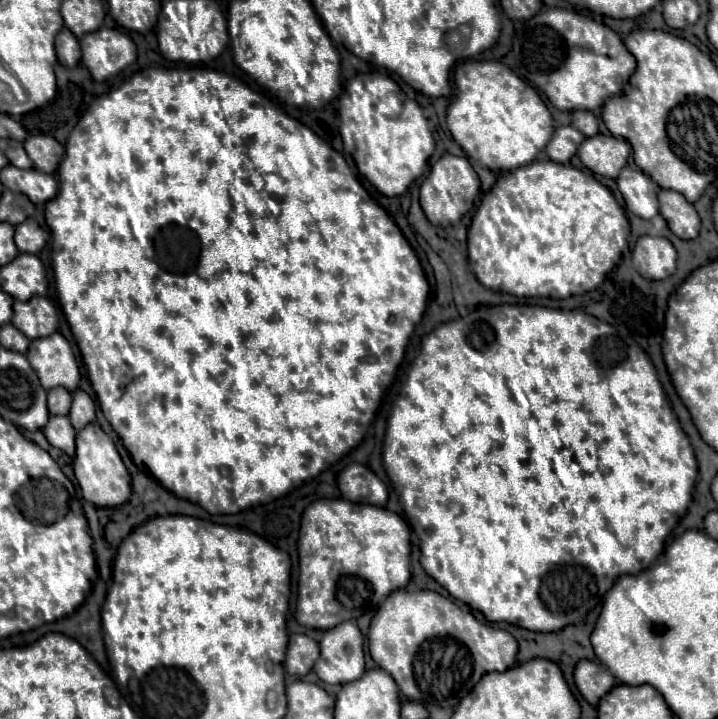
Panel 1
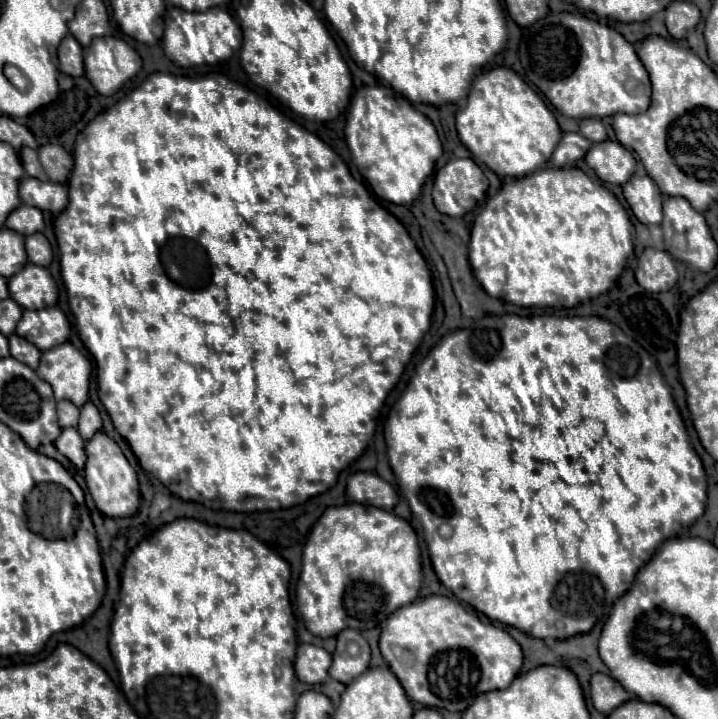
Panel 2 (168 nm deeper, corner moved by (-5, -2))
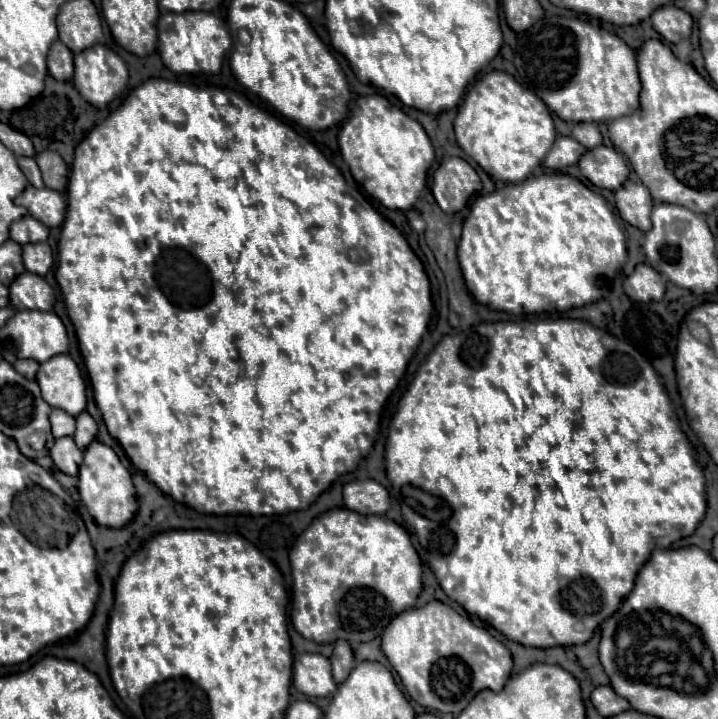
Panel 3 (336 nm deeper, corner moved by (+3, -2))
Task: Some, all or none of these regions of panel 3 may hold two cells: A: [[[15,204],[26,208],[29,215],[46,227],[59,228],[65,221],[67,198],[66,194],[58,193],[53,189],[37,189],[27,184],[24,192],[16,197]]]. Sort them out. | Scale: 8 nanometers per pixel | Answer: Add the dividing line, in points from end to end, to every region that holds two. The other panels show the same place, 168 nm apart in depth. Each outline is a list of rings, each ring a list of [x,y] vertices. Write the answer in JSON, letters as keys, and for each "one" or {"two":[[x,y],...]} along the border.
{"A":"one"}

